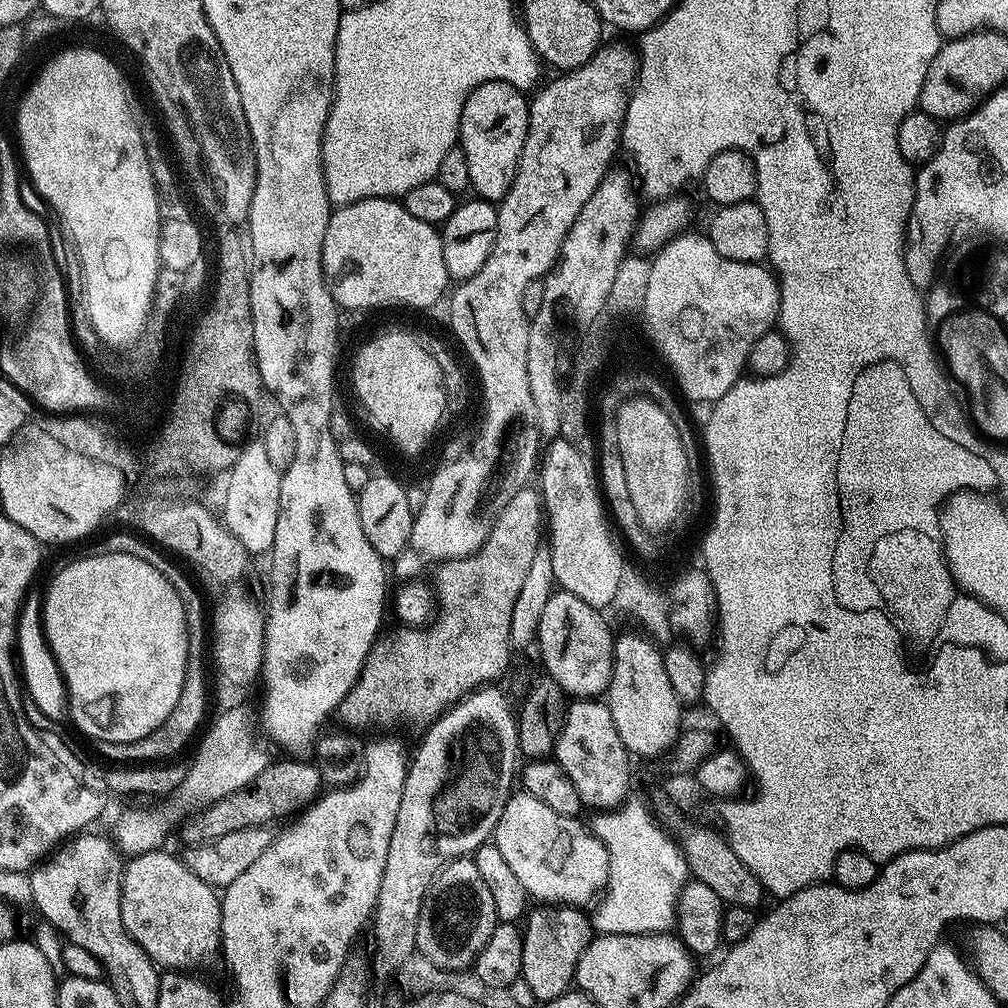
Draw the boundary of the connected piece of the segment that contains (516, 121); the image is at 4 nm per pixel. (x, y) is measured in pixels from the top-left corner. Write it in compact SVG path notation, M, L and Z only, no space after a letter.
M501 80L478 86L466 98L460 115L458 147L466 154L470 188L479 199L499 202L510 190L528 133L528 105L525 93Z

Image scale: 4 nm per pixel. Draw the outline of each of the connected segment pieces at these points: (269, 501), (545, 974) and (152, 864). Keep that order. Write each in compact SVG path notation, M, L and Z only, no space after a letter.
M260 440L249 441L241 449L238 462L227 473L228 488L224 492L224 512L221 511L220 516L251 555L267 555L274 544L281 502L281 475L281 471L271 465L264 443Z
M536 906L527 913L522 928L524 945L520 974L536 1002L558 998L573 987L578 958L582 958L594 935L591 919L580 912L583 911L576 906Z
M164 851L134 856L124 864L120 882L122 922L153 964L164 970L192 970L211 952L221 951L221 897L217 889L189 870L181 857L179 860Z

